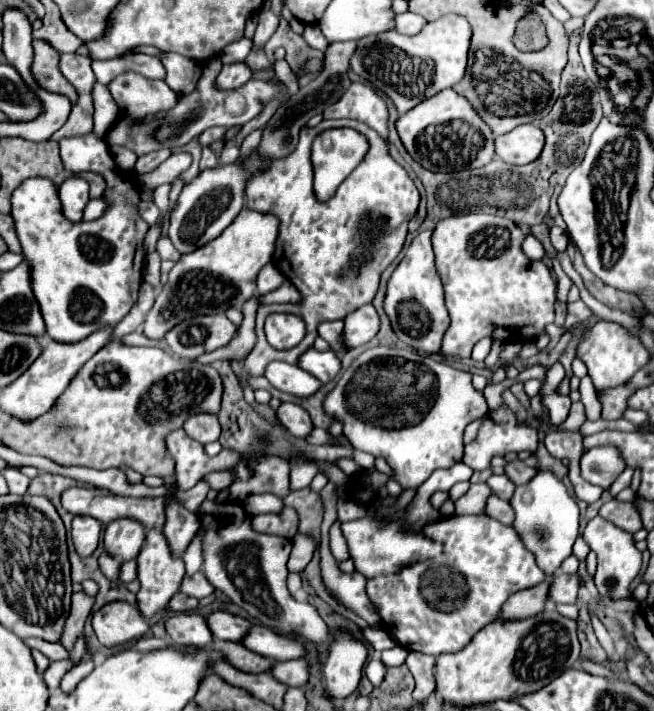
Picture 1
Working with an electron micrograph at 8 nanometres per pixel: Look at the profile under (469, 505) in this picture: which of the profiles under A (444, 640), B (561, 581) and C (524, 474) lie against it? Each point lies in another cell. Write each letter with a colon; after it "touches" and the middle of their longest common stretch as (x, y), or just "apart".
A: touches (469, 514)
B: apart
C: apart

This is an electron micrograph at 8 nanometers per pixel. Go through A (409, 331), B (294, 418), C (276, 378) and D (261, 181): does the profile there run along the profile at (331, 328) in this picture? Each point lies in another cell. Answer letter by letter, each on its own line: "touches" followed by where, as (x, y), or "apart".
A: apart
B: apart
C: apart
D: touches (327, 320)

